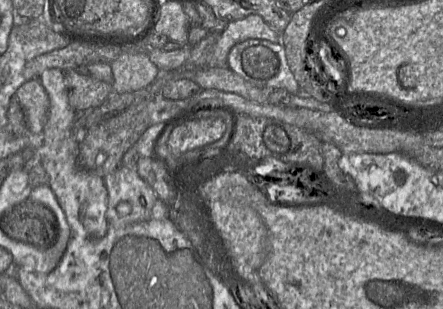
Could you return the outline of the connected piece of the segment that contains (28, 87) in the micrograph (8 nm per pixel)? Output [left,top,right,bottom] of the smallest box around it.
[16,78,50,134]

